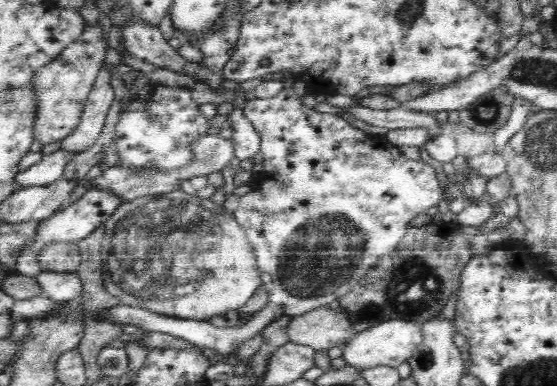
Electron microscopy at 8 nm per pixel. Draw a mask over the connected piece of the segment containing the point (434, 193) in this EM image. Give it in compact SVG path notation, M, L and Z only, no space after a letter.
M285 89L262 98L248 96L242 110L259 134L259 152L263 156L263 173L267 178L243 195L229 193L222 205L249 240L263 279L262 289L268 294L268 305L245 323L219 327L209 320L166 317L141 306L121 302L101 309L98 313L99 322L134 325L141 330L170 333L201 348L218 361L233 362L247 341L263 333L277 319L297 318L313 309L329 306L332 301L340 301L360 285L381 255L396 247L411 219L420 213L429 213L429 209L437 209L437 205L449 205L449 201L457 201L457 198L462 197L469 177L492 178L506 171L506 161L501 161L501 157L493 157L493 153L469 153L469 157L461 161L461 169L455 173L441 173L437 165L430 165L421 156L406 157L398 151L391 157L391 149L375 147L371 141L365 141L375 139L375 135L371 137L363 131L355 133L357 129L340 114L323 113L317 111L315 106L305 105L303 101L309 92L301 95L299 91Z

